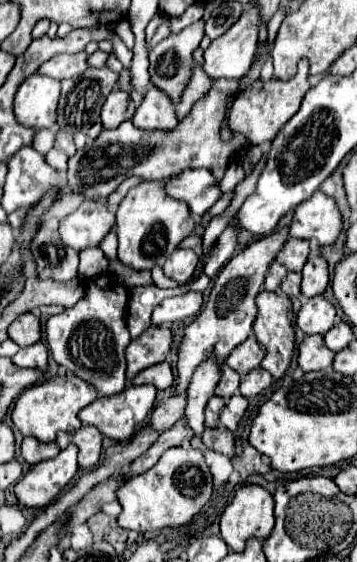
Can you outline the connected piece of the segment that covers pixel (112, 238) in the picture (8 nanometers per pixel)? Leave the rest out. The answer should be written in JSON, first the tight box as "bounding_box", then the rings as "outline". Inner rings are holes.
{"bounding_box":[100,229,118,259],"outline":[[[110,229],[110,233],[102,239],[100,249],[106,253],[106,257],[114,257],[114,259],[116,259],[116,245],[118,245],[118,241],[116,241],[116,231]]]}

